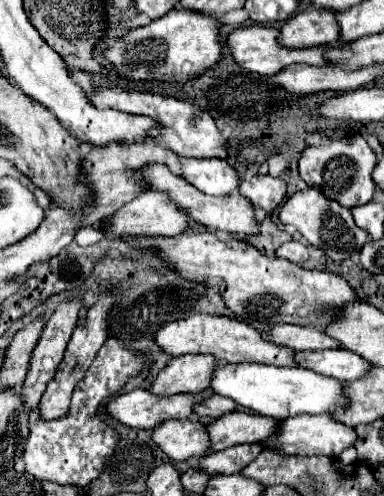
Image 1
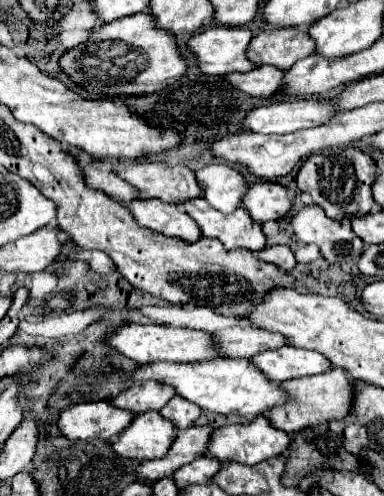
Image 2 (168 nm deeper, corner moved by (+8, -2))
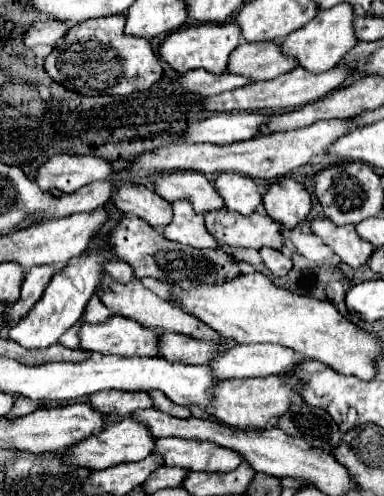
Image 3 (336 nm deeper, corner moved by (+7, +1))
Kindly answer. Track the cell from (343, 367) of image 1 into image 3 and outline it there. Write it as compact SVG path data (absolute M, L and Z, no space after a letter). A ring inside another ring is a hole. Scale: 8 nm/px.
M235 344L225 356L215 356L209 362L213 376L223 378L255 378L271 374L287 374L297 364L297 354L291 348L277 344Z

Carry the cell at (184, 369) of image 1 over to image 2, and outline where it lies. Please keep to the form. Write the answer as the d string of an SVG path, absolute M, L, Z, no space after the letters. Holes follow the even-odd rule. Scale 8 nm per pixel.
M140 383L122 391L112 399L112 403L132 413L146 413L160 411L160 407L164 407L164 403L168 403L174 395L176 391L172 391L172 387L164 387L164 383Z

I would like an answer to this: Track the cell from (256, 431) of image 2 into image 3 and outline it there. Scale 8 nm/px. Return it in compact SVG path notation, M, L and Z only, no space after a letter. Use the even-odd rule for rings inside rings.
M157 438L151 454L161 456L163 466L179 466L191 472L229 472L241 464L241 456L229 448L219 448L217 444L193 442L193 440L181 440L181 438Z

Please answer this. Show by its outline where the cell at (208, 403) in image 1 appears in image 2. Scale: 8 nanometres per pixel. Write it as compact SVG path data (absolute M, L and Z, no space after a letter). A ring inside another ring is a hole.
M180 395L172 397L166 407L160 409L160 415L168 421L172 421L178 429L194 425L194 421L200 417L200 407L196 403L188 403L188 399L180 399Z

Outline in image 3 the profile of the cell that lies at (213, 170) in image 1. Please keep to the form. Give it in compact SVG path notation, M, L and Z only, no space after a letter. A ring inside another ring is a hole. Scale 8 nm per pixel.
M229 172L229 174L217 176L217 180L213 184L221 192L221 196L225 200L225 208L239 212L243 216L249 216L259 210L261 194L259 194L253 178Z

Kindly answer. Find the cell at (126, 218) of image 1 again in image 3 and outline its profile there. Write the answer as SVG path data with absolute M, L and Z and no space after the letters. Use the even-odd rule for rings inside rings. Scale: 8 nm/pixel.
M185 200L173 202L173 222L163 228L167 240L191 246L191 248L221 248L221 244L207 232L203 216L195 214L193 206Z

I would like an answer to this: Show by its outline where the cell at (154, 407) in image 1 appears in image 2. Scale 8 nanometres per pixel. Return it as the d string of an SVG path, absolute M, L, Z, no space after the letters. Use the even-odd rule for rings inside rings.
M104 399L78 403L66 409L58 419L58 427L68 439L112 441L132 419L132 411L120 411L120 407L112 407L112 403Z

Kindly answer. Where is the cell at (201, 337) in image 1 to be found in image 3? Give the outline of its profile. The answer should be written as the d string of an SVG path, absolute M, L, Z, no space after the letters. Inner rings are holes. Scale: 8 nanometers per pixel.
M111 316L101 324L83 324L79 330L79 348L113 356L155 356L157 332L141 328L135 320Z

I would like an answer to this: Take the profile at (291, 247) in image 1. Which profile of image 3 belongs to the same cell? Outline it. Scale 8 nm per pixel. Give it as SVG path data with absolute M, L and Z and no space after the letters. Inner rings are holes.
M261 248L259 254L263 258L263 264L267 266L267 270L273 276L287 276L289 274L289 270L291 270L291 258L289 256L285 256L283 252L273 250L273 248Z

